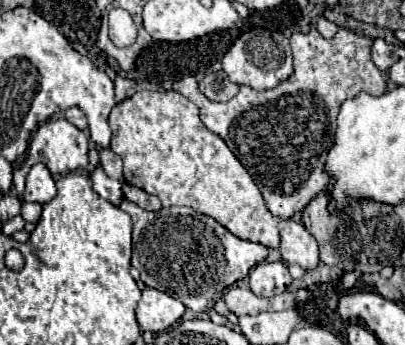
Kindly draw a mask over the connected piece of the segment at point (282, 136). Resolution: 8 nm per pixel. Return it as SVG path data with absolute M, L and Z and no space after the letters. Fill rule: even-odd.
M311 29L309 33L291 35L295 73L275 89L255 91L243 85L227 103L209 101L197 89L195 77L175 81L173 89L199 107L205 127L225 139L235 157L243 161L241 165L261 189L267 209L275 217L291 219L331 183L323 165L327 151L333 145L335 119L341 103L347 97L357 97L361 91L383 95L387 89L383 71L371 59L371 45L371 37L357 35L349 29L339 29L331 39L325 39L317 29Z

